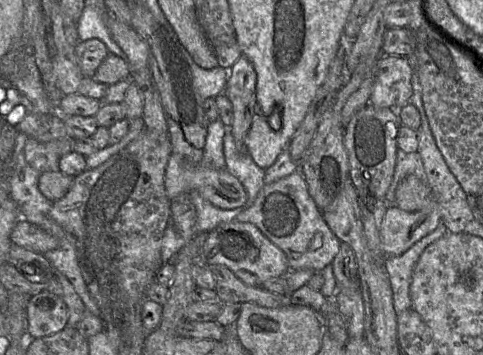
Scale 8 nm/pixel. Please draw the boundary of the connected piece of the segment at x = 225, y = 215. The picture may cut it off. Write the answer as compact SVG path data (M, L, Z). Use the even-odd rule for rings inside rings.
M199 193L190 194L191 202L195 206L197 219L195 224L196 233L210 232L223 223L231 222L240 213L245 211L244 206L234 209L221 209L207 200Z

